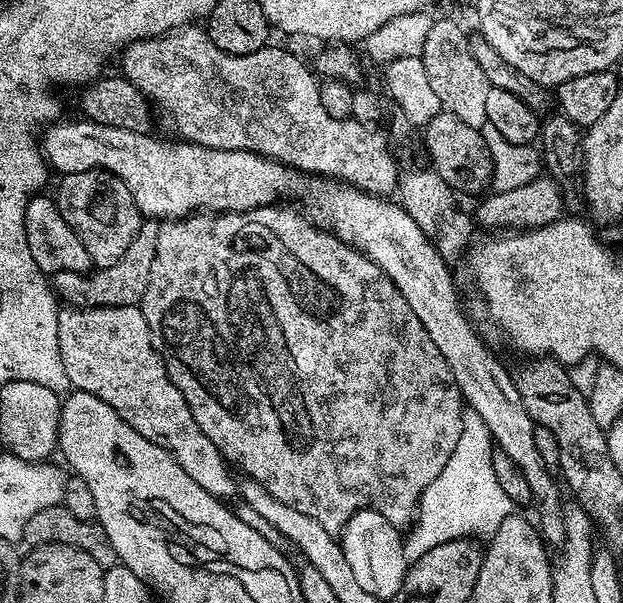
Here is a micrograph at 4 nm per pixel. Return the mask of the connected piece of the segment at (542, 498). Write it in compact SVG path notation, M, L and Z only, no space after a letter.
M62 120L44 130L45 138L40 138L39 145L48 164L56 172L58 169L61 175L92 169L112 173L124 183L127 191L131 191L139 211L146 218L180 219L202 211L242 213L272 205L281 199L277 197L301 197L305 193L305 216L371 259L371 263L378 265L393 280L403 299L407 299L407 307L415 311L415 319L423 323L427 335L431 335L431 343L439 347L439 355L447 359L447 367L451 367L451 375L464 404L487 423L494 446L503 450L507 459L523 471L523 479L527 479L527 487L531 487L532 504L537 505L535 524L542 541L549 547L562 545L565 541L565 509L561 505L563 489L558 478L546 469L543 459L539 459L539 451L535 451L535 423L531 415L527 415L527 407L523 407L514 374L505 370L504 363L481 342L461 314L453 277L449 274L450 266L437 254L427 235L419 231L419 223L407 215L402 205L381 195L364 193L345 181L318 175L304 177L290 165L282 165L257 153L223 151L177 139L160 141L157 137L149 138L145 131L80 120Z

